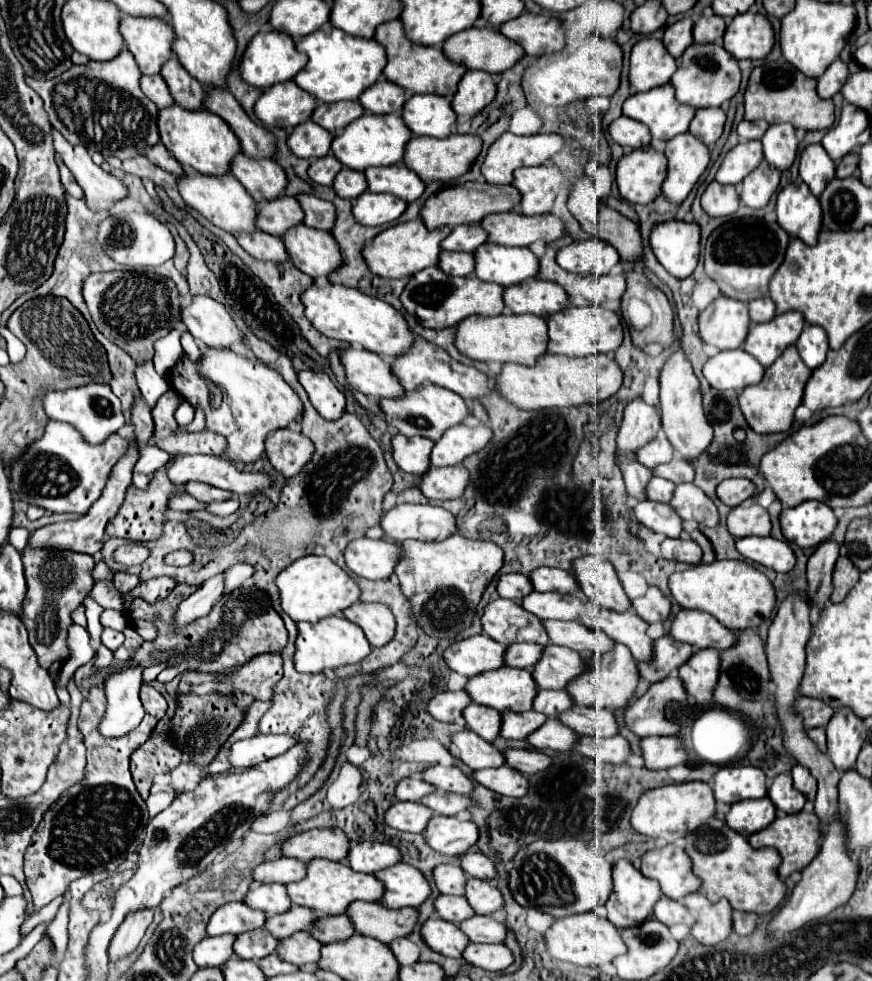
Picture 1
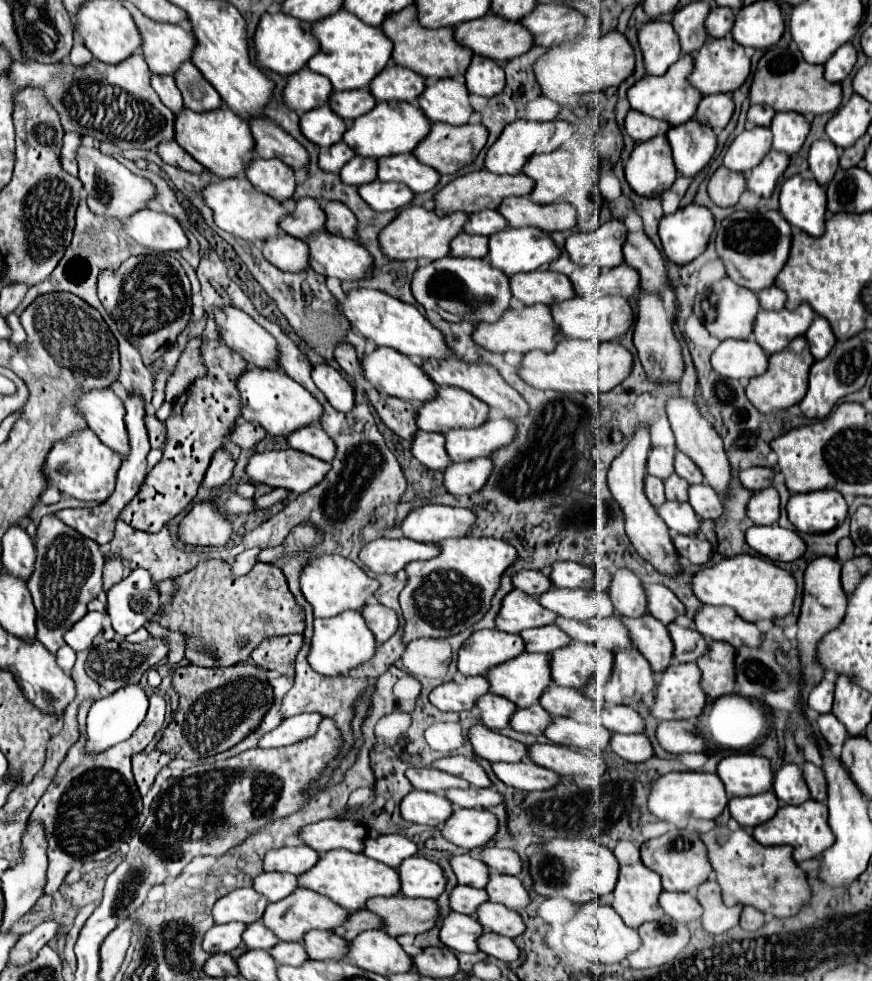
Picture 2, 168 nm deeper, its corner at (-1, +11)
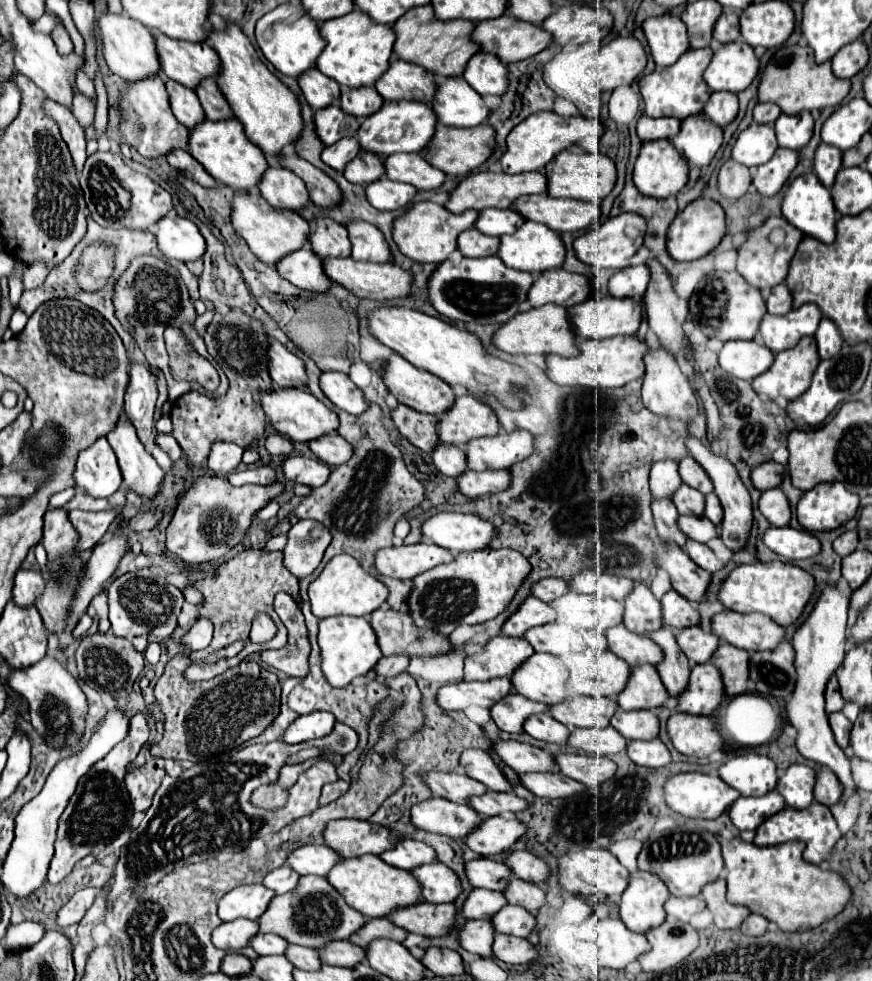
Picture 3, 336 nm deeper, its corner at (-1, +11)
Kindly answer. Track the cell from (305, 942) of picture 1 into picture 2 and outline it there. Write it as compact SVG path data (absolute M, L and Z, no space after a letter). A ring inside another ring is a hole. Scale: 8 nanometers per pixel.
M310 930L302 944L312 960L328 960L328 958L344 958L348 942L340 936L336 936L332 930Z

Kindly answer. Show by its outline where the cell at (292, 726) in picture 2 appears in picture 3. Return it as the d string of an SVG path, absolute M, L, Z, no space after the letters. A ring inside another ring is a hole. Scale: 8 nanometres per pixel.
M310 712L308 716L296 718L284 732L282 740L288 744L298 744L304 740L322 738L332 732L334 724L336 724L336 718L330 712Z

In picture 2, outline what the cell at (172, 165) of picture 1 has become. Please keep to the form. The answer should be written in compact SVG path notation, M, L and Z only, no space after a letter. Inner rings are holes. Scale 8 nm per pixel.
M168 140L168 142L162 142L158 146L158 156L168 162L168 164L174 164L176 168L182 168L182 170L188 170L188 172L202 172L202 164L198 164L184 148L180 148L174 140Z

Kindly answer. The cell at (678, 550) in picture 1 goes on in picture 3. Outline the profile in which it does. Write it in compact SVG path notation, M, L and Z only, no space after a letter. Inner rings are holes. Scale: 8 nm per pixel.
M688 540L686 546L684 546L684 552L704 570L708 572L718 572L724 568L724 564L716 558L716 554L706 546L706 544L700 544L700 542L694 542L694 540Z

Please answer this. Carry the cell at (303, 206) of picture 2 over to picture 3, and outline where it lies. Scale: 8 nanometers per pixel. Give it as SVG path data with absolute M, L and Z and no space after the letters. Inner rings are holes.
M318 218L316 228L310 234L312 250L322 258L350 258L352 244L348 240L348 230L334 222L332 218Z

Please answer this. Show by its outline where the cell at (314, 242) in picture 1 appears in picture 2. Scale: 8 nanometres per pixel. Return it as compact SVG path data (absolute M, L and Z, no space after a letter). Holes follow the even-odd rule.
M326 230L312 232L306 240L310 250L310 266L322 276L336 276L338 280L358 280L372 266L372 256L354 240L340 238Z

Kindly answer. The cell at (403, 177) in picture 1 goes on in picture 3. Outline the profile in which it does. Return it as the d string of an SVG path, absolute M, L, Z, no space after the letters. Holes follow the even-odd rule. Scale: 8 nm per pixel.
M392 154L386 158L386 176L390 180L406 182L418 190L440 188L446 180L446 174L426 162L420 154Z

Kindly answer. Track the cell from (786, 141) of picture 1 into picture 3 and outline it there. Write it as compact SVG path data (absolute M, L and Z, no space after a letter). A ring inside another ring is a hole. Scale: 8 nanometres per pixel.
M808 110L788 116L780 114L780 118L774 122L774 130L778 136L778 144L782 148L790 150L802 150L814 132L814 120Z

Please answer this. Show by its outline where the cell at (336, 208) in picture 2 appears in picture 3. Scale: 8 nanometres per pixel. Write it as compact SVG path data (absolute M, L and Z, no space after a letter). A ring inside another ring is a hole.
M350 222L348 234L352 240L352 258L376 264L390 264L392 254L384 234L368 222Z

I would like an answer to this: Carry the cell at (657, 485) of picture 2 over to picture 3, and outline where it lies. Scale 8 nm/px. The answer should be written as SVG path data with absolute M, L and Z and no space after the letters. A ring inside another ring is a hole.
M656 500L652 502L652 512L654 512L654 520L656 520L656 534L660 538L660 542L668 542L668 544L676 544L676 546L684 546L684 542L688 538L684 538L682 530L676 526L676 518L680 516L676 506L670 500Z

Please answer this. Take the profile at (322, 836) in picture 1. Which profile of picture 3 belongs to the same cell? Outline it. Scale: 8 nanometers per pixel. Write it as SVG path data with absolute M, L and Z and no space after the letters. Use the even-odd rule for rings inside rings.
M334 820L326 826L324 840L342 858L382 854L394 846L390 830L364 820Z

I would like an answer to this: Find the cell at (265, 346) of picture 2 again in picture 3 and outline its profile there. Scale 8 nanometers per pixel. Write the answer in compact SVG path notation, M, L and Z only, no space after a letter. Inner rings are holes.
M270 342L270 378L278 388L306 388L306 366L304 360L286 350L280 342Z

